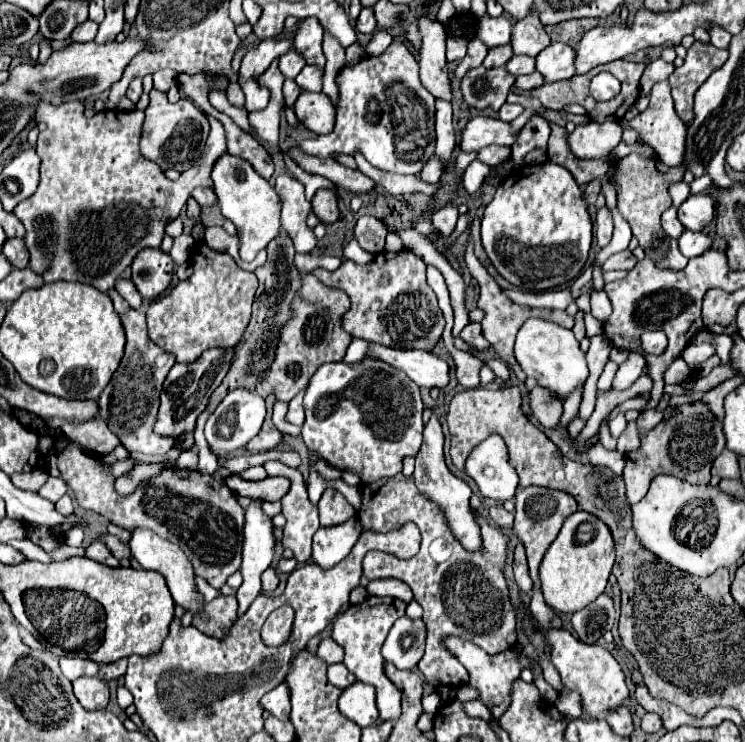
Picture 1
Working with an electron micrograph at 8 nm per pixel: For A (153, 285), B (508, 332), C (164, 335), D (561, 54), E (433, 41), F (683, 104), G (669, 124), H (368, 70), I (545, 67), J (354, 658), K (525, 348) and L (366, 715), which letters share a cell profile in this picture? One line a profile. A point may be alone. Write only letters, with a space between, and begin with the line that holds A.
A
B
C
D I
E
F
G
H
J
K
L

